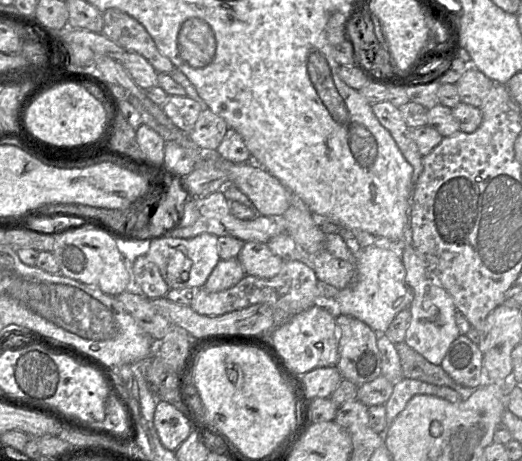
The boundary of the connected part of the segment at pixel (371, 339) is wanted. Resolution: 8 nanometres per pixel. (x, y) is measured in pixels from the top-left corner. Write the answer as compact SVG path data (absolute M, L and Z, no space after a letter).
M347 315L336 317L339 360L337 368L346 379L361 386L381 375L377 334L364 322Z

